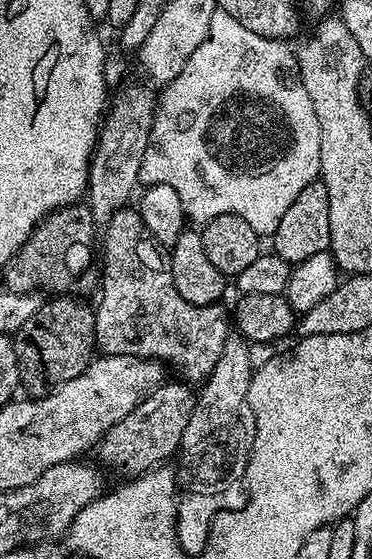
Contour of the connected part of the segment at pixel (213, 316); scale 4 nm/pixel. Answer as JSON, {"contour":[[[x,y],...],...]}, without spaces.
{"contour":[[[131,206],[122,207],[110,217],[110,221],[103,224],[102,227],[102,243],[104,239],[104,300],[101,301],[100,307],[95,308],[96,324],[94,325],[94,333],[96,334],[96,351],[100,355],[125,355],[126,357],[142,357],[143,359],[154,359],[158,363],[163,363],[169,368],[172,367],[177,371],[181,380],[187,381],[192,385],[200,385],[208,378],[208,374],[214,369],[214,365],[218,361],[218,357],[222,357],[222,345],[226,345],[226,337],[230,333],[230,311],[224,308],[223,302],[211,303],[210,305],[194,305],[190,301],[186,301],[182,297],[182,293],[178,293],[178,289],[174,289],[174,277],[169,260],[166,258],[165,252],[159,243],[153,239],[150,229],[146,229],[146,225],[142,221],[139,210],[133,209]]]}

